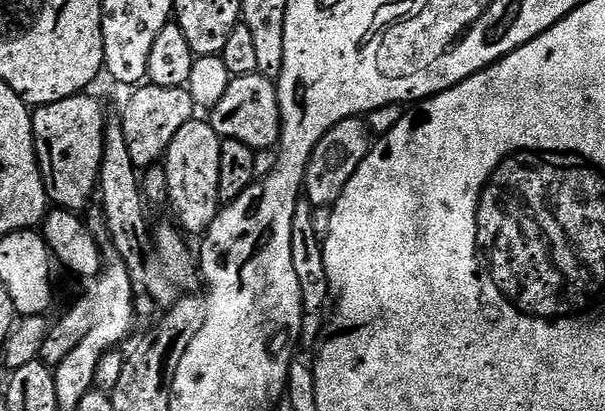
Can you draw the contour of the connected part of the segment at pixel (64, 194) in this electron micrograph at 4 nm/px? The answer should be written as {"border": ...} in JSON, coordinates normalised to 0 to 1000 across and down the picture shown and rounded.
{"border":[[[147,234],[112,236],[98,251],[53,268],[61,399],[68,406],[74,467],[79,470],[83,491],[96,509],[134,513],[152,479],[155,487],[164,460],[177,265]]]}

